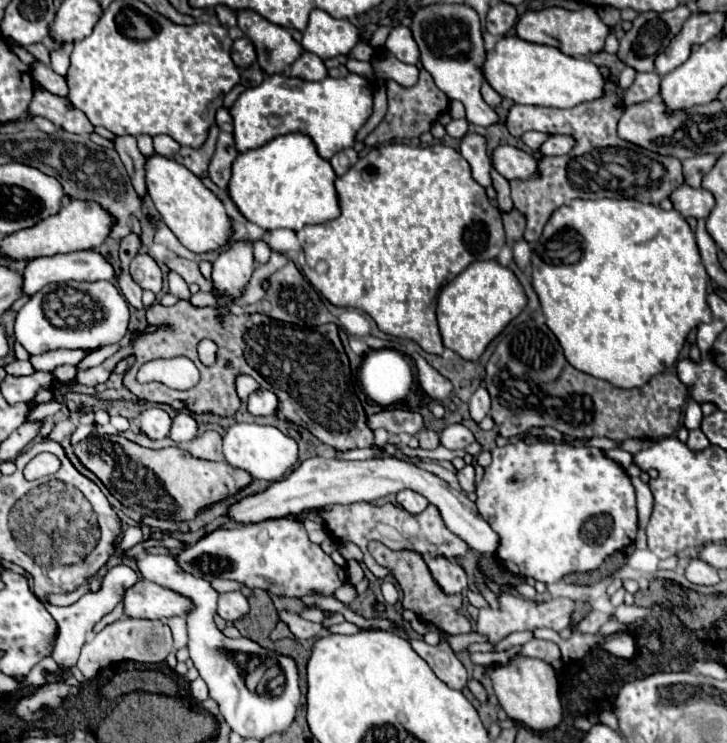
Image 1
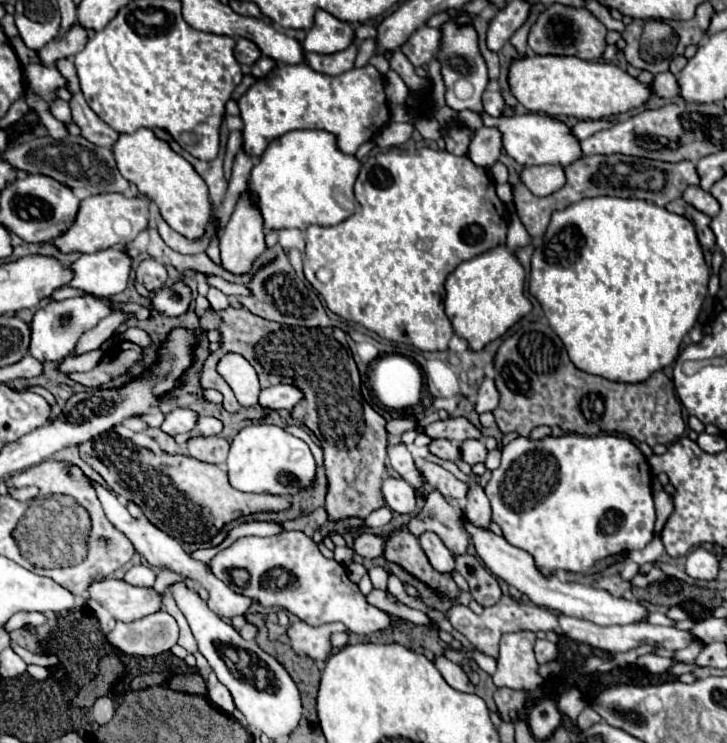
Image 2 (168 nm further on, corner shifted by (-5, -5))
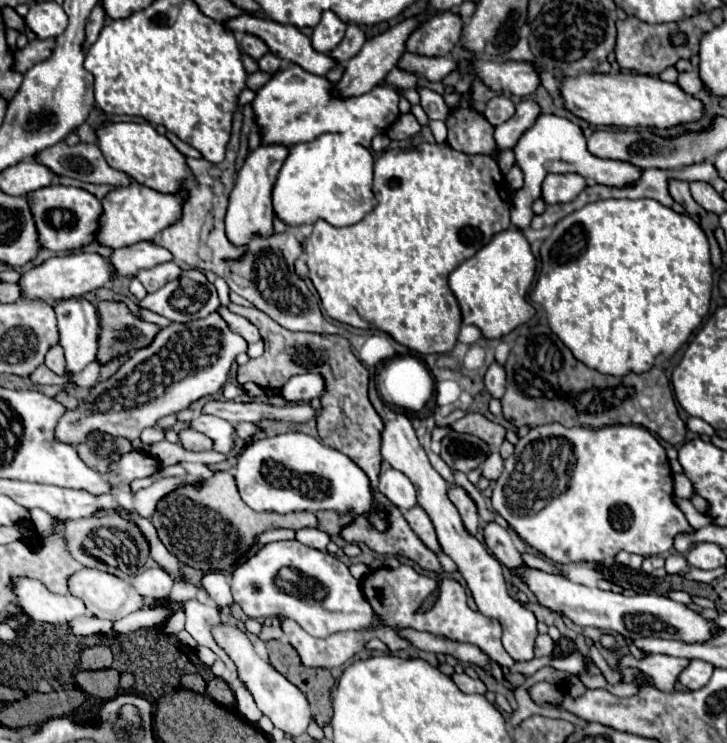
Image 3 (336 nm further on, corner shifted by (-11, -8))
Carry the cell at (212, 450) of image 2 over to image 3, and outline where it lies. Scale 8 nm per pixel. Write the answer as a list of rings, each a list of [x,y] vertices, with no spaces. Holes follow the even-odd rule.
[[[186,427],[186,429],[180,429],[180,443],[184,449],[188,451],[210,451],[212,449],[212,441],[208,437],[204,437],[202,433]]]

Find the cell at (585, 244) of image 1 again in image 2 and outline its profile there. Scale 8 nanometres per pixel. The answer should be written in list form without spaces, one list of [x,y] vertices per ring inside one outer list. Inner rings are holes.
[[[584,198],[582,202],[576,202],[574,206],[568,206],[566,210],[560,210],[560,212],[552,214],[550,226],[544,234],[544,244],[540,248],[536,248],[534,256],[532,256],[530,294],[536,296],[538,302],[542,304],[542,310],[544,310],[548,322],[550,322],[552,330],[558,334],[558,338],[562,338],[562,342],[566,346],[566,352],[570,354],[570,360],[574,362],[574,366],[578,366],[578,370],[602,376],[602,378],[612,380],[612,382],[636,384],[636,382],[644,382],[654,372],[670,366],[676,360],[684,336],[694,328],[694,324],[698,320],[702,302],[704,302],[706,292],[708,292],[708,278],[710,278],[710,270],[706,266],[704,252],[698,244],[694,226],[688,218],[672,214],[666,208],[660,208],[660,206],[654,206],[652,202],[642,202],[642,200]]]

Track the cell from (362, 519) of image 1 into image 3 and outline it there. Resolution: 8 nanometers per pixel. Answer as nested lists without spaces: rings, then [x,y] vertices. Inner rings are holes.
[[[450,485],[452,491],[448,493],[452,503],[458,507],[460,515],[462,515],[462,521],[466,525],[466,529],[476,535],[476,529],[478,529],[478,509],[476,509],[476,503],[472,501],[472,497],[458,485]]]

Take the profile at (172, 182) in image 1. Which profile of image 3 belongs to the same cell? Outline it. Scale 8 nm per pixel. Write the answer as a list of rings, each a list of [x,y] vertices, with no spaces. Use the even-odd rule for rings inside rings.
[[[104,121],[96,127],[96,139],[110,167],[128,173],[134,181],[148,185],[156,191],[174,193],[180,187],[180,181],[194,179],[186,171],[188,165],[184,165],[184,155],[164,135],[160,135],[150,123]]]

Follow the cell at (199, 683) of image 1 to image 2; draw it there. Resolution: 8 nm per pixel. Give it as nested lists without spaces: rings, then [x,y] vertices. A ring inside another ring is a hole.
[[[220,682],[208,686],[208,700],[210,700],[212,704],[216,704],[218,708],[222,708],[224,712],[228,712],[228,714],[234,710],[234,702],[232,702],[232,698],[230,698],[230,692],[228,692],[226,686],[222,686]]]

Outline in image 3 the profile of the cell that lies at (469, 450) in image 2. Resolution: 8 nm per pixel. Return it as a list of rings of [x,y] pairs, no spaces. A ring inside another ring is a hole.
[[[492,451],[492,453],[488,455],[488,461],[484,461],[484,465],[482,465],[482,475],[484,475],[488,481],[496,481],[496,479],[500,477],[502,469],[504,469],[504,461],[502,461],[500,453],[498,453],[498,451]]]

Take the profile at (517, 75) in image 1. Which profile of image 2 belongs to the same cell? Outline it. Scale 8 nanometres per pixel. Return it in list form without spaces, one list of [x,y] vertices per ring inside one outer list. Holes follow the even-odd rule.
[[[518,56],[510,62],[508,86],[512,96],[530,112],[548,116],[576,116],[580,120],[610,118],[644,104],[652,92],[628,72],[608,62],[588,62],[576,56]]]

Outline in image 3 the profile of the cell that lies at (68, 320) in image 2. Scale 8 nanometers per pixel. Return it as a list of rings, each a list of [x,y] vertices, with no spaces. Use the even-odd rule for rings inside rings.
[[[56,345],[56,347],[52,347],[48,351],[48,355],[46,355],[46,367],[50,371],[54,371],[56,375],[62,375],[64,373],[66,361],[64,361],[64,353],[62,353],[62,347],[60,345]]]

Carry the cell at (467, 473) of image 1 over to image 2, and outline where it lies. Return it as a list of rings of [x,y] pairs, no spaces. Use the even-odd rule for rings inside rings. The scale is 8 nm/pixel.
[[[468,482],[468,496],[466,496],[466,512],[468,518],[478,526],[488,526],[490,522],[490,502],[484,494],[484,488],[478,482]]]

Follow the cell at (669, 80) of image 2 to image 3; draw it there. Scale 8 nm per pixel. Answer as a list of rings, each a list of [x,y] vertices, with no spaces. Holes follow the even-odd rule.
[[[690,71],[690,73],[680,73],[678,75],[678,81],[676,81],[686,93],[690,93],[690,95],[696,95],[702,87],[704,87],[704,83],[702,83],[702,79],[700,79],[700,75],[698,75],[698,71]]]

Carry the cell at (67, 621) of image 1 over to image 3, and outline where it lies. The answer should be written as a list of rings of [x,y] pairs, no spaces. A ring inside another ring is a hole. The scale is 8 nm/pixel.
[[[148,567],[134,577],[134,587],[142,597],[158,601],[168,597],[172,589],[172,577],[162,567]]]

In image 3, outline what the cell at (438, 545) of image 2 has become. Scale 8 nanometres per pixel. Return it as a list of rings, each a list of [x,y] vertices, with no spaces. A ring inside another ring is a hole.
[[[414,505],[412,509],[406,511],[404,517],[406,517],[406,521],[410,523],[412,531],[424,541],[424,545],[428,545],[428,549],[432,549],[432,551],[438,553],[438,551],[440,551],[440,545],[438,545],[438,541],[436,541],[436,529],[434,529],[428,513],[426,513],[420,505]]]

